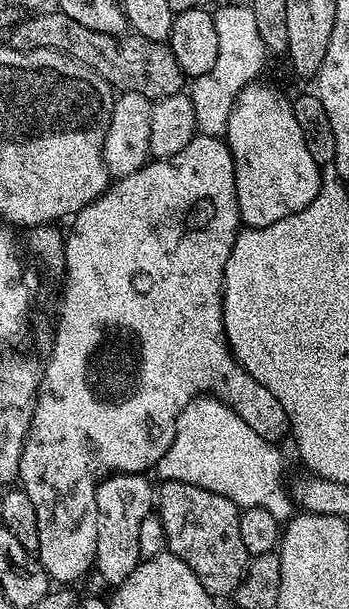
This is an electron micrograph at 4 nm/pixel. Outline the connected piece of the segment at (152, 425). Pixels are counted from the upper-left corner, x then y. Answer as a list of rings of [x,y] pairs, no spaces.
[[[197,135],[192,142],[178,155],[149,160],[134,175],[115,178],[108,189],[94,203],[90,203],[81,213],[71,218],[72,230],[67,230],[64,242],[64,298],[60,301],[60,318],[56,321],[56,338],[52,341],[52,350],[48,353],[48,362],[42,365],[40,389],[36,392],[36,406],[32,412],[32,422],[22,447],[20,460],[19,488],[34,503],[34,515],[38,523],[38,547],[34,550],[40,559],[40,566],[48,572],[49,578],[56,581],[76,581],[85,576],[95,566],[96,548],[98,547],[98,503],[96,502],[96,486],[105,475],[114,473],[147,474],[155,470],[156,464],[166,455],[170,443],[174,443],[176,424],[184,408],[201,395],[211,395],[231,405],[235,411],[239,424],[250,427],[250,431],[260,435],[262,439],[271,443],[280,443],[280,440],[290,433],[288,416],[254,379],[236,362],[232,356],[232,349],[228,346],[228,336],[224,334],[224,272],[226,259],[230,259],[230,251],[236,242],[236,234],[242,222],[238,203],[236,202],[236,164],[232,153],[228,149],[227,140],[219,137]]]

